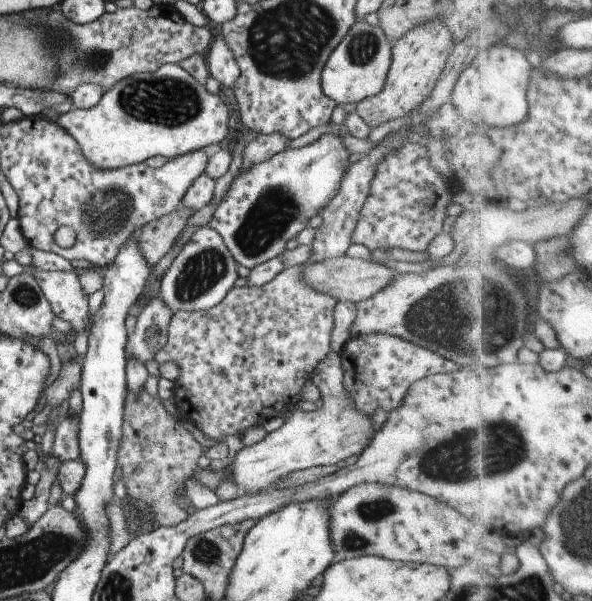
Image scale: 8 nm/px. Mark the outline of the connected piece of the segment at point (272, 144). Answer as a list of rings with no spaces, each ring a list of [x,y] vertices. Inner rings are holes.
[[[277,132],[253,138],[253,140],[245,146],[245,150],[243,150],[243,164],[241,164],[238,174],[245,172],[245,170],[251,170],[251,166],[255,166],[255,164],[259,164],[259,162],[265,162],[265,160],[269,160],[271,156],[275,156],[275,154],[287,150],[292,140],[293,138],[287,138],[287,136],[277,134]]]

